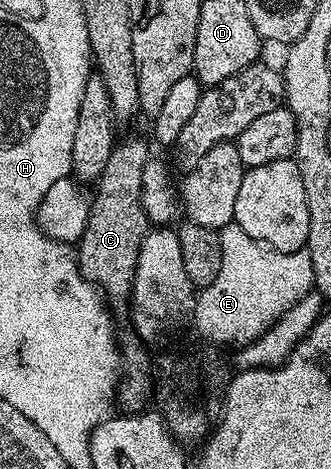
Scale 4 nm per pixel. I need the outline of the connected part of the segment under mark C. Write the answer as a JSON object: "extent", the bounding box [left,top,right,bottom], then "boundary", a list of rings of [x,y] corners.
{"extent":[75,137,150,306],"boundary":[[[128,137],[125,141],[123,138],[113,147],[102,175],[95,182],[96,197],[94,193],[91,198],[92,210],[88,226],[75,250],[80,273],[113,306],[120,305],[123,301],[125,304],[131,298],[138,251],[142,247],[144,236],[150,231],[150,222],[140,198],[142,171],[149,158],[148,145],[140,137]]]}

